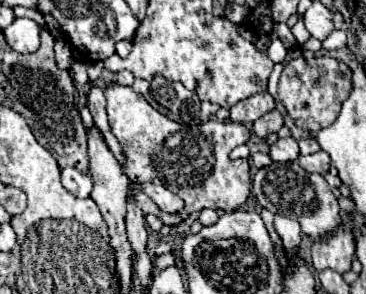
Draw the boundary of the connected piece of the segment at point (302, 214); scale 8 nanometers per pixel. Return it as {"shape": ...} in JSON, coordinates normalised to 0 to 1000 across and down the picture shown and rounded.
{"shape":[[[852,588],[842,622],[858,636],[863,670],[842,711],[814,718],[809,745],[825,772],[825,793],[852,799],[852,806],[863,793],[874,806],[891,786],[907,786],[913,772],[929,765],[929,704],[880,595]]]}

